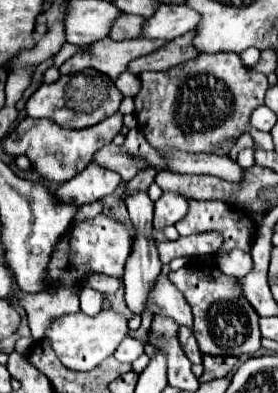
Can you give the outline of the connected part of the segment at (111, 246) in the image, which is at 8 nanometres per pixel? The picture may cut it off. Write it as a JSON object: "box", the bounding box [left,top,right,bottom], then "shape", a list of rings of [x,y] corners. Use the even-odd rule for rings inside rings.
{"box":[46,214,132,286],"shape":[[[98,214],[92,220],[74,222],[70,226],[70,230],[58,242],[58,246],[52,254],[46,278],[52,286],[78,284],[90,272],[100,272],[100,274],[106,274],[106,276],[122,278],[124,264],[126,264],[126,258],[130,254],[130,248],[132,248],[132,236],[124,228],[124,224],[116,222],[114,218]],[[70,236],[72,236],[72,246],[70,246]]]}

